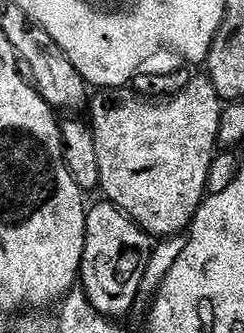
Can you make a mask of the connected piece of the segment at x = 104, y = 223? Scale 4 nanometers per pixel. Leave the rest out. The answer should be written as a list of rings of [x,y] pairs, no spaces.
[[[100,200],[87,210],[87,234],[83,237],[83,259],[79,261],[81,289],[91,309],[104,316],[127,314],[135,302],[135,293],[143,282],[143,265],[147,262],[148,235],[131,215],[114,202]]]

